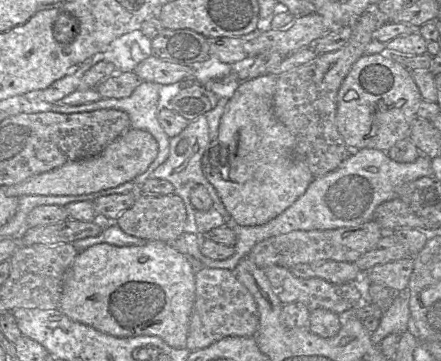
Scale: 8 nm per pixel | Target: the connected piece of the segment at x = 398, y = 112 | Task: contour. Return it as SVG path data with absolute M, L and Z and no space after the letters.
M363 54L338 91L336 125L347 147L387 152L398 141L409 137L421 101L410 70L382 54Z

